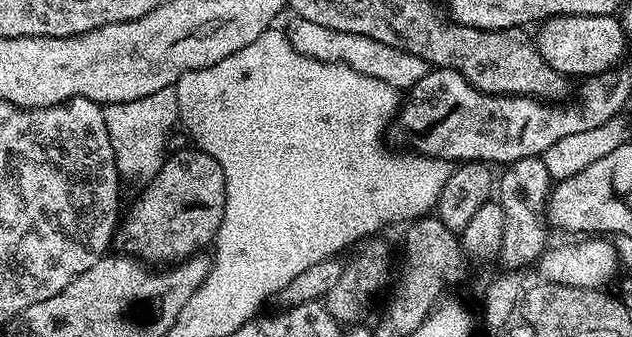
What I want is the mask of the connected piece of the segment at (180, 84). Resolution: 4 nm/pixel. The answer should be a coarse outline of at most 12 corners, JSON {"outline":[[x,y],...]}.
{"outline":[[275,27],[173,86],[225,171],[206,285],[250,321],[438,206],[400,90]]}

